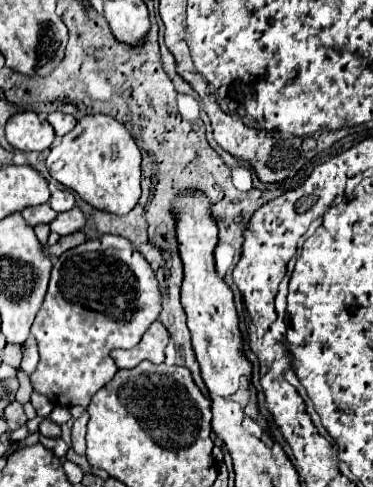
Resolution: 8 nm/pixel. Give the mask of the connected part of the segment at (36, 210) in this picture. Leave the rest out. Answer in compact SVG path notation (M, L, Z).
M34 205L34 207L26 207L22 211L22 217L26 219L26 223L30 227L36 227L38 223L50 223L52 219L56 219L56 211L52 211L52 207L44 205Z

